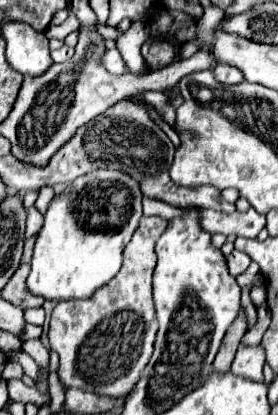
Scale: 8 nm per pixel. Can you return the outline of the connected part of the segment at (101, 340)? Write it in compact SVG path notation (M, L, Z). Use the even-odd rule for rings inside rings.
M143 216L135 236L125 246L119 276L99 288L91 298L65 300L55 306L49 324L49 342L51 350L59 354L59 378L65 386L81 388L97 396L121 398L139 380L147 358L151 358L157 332L151 276L157 264L155 240L159 240L163 228L167 228L167 220Z

